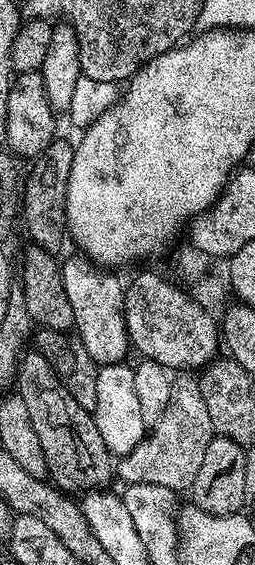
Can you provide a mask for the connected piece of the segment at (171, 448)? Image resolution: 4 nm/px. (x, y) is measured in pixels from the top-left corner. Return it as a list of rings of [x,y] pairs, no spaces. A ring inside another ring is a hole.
[[[178,375],[172,380],[172,395],[168,395],[168,407],[164,407],[164,415],[147,432],[128,456],[121,458],[116,465],[116,477],[126,485],[136,483],[156,483],[156,487],[168,487],[175,491],[189,490],[196,479],[196,471],[200,471],[200,463],[204,463],[204,451],[208,451],[208,443],[216,436],[212,418],[208,415],[208,407],[204,403],[204,395],[200,395],[198,377],[194,375]]]

